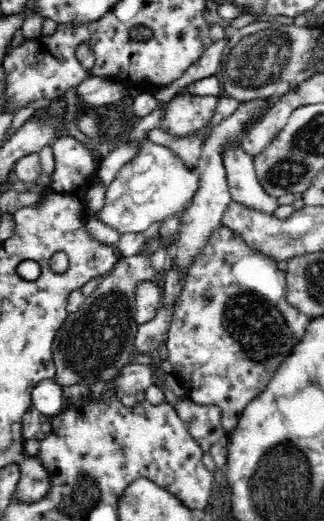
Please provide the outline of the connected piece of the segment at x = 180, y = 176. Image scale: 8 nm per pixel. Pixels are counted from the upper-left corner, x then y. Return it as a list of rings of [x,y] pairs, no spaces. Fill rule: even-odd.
[[[150,139],[144,142],[136,157],[125,163],[106,191],[106,204],[96,216],[123,234],[144,233],[154,223],[162,225],[175,216],[182,216],[192,204],[201,187],[198,168],[190,168],[169,147]]]

